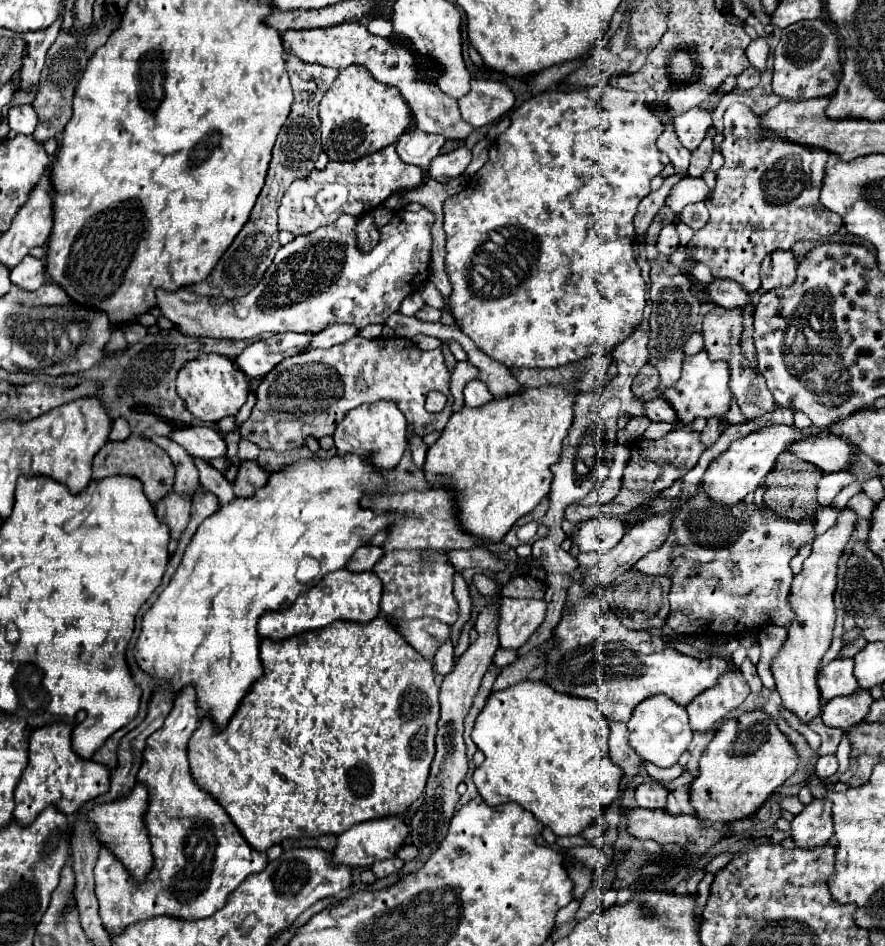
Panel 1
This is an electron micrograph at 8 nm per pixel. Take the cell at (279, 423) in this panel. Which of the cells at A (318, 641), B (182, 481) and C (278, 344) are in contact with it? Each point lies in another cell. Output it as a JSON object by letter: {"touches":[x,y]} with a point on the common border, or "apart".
{"A":"apart","B":"apart","C":{"touches":[283,360]}}

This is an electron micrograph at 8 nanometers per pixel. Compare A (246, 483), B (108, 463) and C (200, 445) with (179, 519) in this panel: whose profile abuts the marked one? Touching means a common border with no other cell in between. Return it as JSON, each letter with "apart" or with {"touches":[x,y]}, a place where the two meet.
{"A":"apart","B":{"touches":[163,498]},"C":"apart"}

